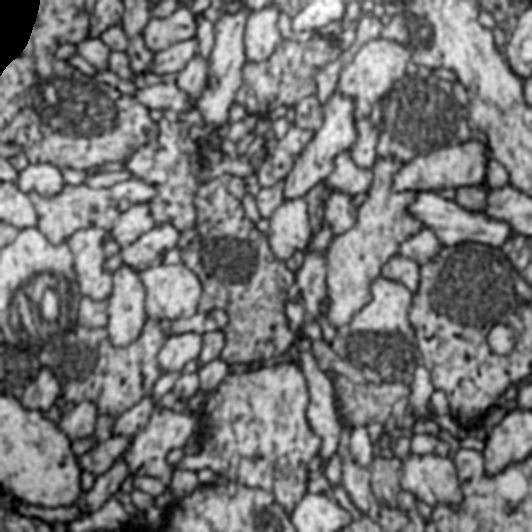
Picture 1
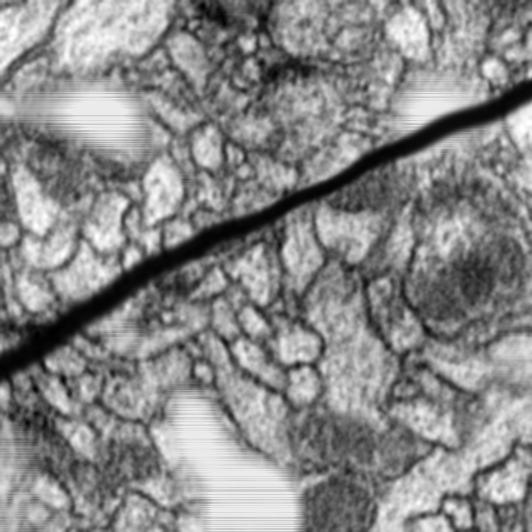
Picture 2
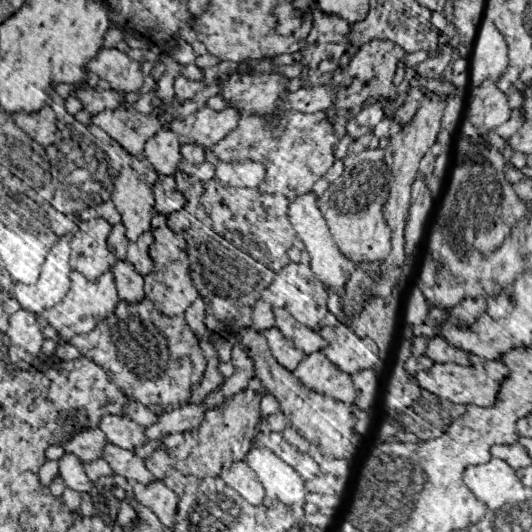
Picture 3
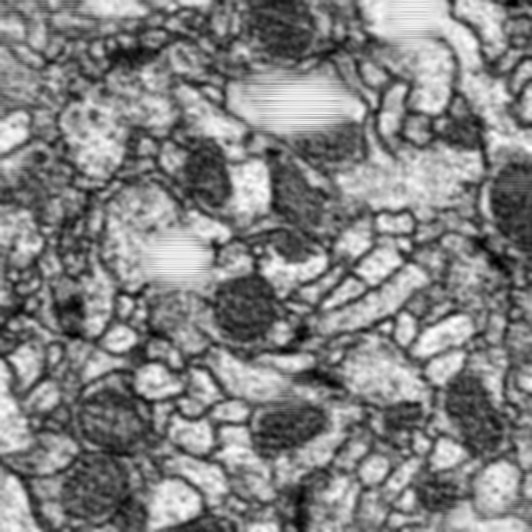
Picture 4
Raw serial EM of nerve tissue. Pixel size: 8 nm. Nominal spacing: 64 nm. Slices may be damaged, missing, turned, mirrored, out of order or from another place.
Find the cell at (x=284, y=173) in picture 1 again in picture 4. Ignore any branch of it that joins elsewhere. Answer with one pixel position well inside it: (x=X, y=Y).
(x=390, y=253)

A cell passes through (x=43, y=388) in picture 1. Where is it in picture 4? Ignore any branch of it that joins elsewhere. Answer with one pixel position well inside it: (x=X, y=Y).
(x=58, y=451)

